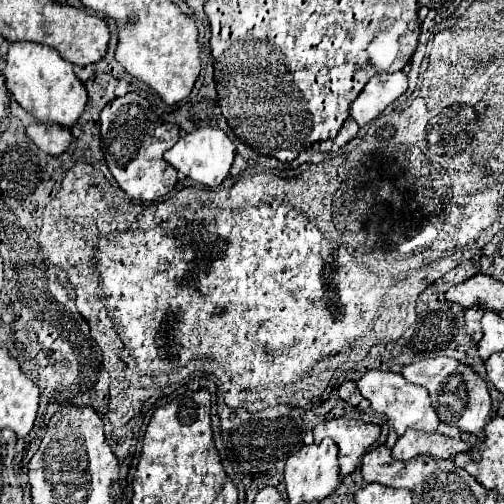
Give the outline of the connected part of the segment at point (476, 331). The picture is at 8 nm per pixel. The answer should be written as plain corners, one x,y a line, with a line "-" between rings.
470,307
470,309
466,309
466,315
464,315
466,331
468,331
468,335
472,337
474,343
478,343
482,339
482,329
480,329
482,315
484,315
484,311
480,307

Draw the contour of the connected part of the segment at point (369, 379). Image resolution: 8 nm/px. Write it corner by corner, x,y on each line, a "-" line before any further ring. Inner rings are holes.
368,371
360,381
358,381
358,389
362,393
364,399
370,401
370,407
382,415
386,415
386,419
390,421
390,425
394,427
396,435
402,437
406,429
416,429
416,431
428,431
432,433
438,427
438,415
432,407
432,401
428,397
428,391
420,385
408,383
402,375
398,373
390,373
390,371

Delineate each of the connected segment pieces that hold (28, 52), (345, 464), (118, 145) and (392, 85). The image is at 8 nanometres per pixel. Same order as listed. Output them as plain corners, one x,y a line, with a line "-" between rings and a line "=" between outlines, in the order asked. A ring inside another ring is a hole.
14,41
8,45
6,53
6,87
12,97
42,123
58,123
62,127
72,127
82,115
88,95
84,85
74,75
74,65
60,57
60,53
48,45
32,41
=
332,419
316,425
312,430
314,443
319,444
325,437
336,441
340,449
340,475
350,475
362,455
376,443
380,437
380,427
354,419
=
126,93
102,109
100,139
110,173
118,181
120,189
126,191
132,199
158,201
178,183
174,167
168,165
162,155
180,139
180,127
158,119
142,95
=
404,71
370,77
370,81
364,85
364,89
350,107
352,119
360,125
370,123
390,103
394,103
406,89
408,89
408,75

